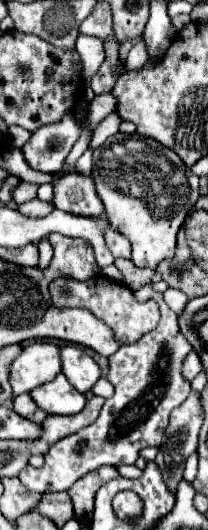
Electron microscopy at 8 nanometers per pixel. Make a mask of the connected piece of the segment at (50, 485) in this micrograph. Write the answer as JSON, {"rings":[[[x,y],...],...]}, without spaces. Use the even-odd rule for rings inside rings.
{"rings":[[[154,293],[152,299],[160,305],[162,311],[162,319],[158,323],[158,327],[150,333],[146,333],[144,337],[140,337],[136,343],[132,345],[122,345],[112,357],[110,357],[110,371],[108,371],[108,381],[114,385],[116,393],[114,397],[106,399],[100,417],[86,429],[80,429],[78,433],[72,433],[64,439],[60,439],[58,443],[54,443],[50,447],[48,453],[44,453],[44,465],[34,469],[30,465],[26,465],[18,479],[24,483],[24,487],[28,487],[28,491],[36,491],[36,493],[52,493],[52,491],[66,491],[70,489],[82,475],[102,467],[102,465],[134,465],[138,459],[140,449],[144,447],[152,447],[152,445],[160,445],[164,431],[168,427],[168,417],[170,411],[174,407],[178,407],[190,393],[190,383],[182,377],[182,363],[186,359],[186,355],[192,351],[192,345],[188,343],[188,339],[184,339],[180,325],[178,325],[178,315],[166,305],[162,293]]]}

